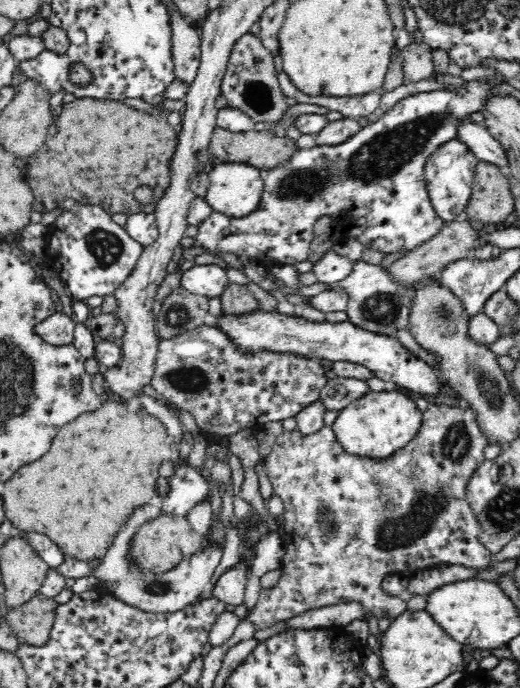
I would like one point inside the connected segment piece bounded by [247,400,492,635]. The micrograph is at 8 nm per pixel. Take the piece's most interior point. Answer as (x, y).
(406, 513)

